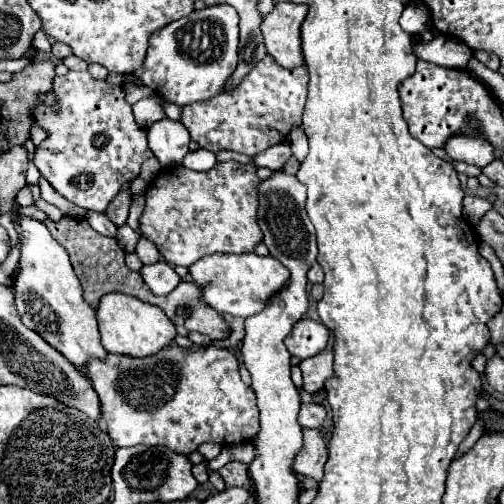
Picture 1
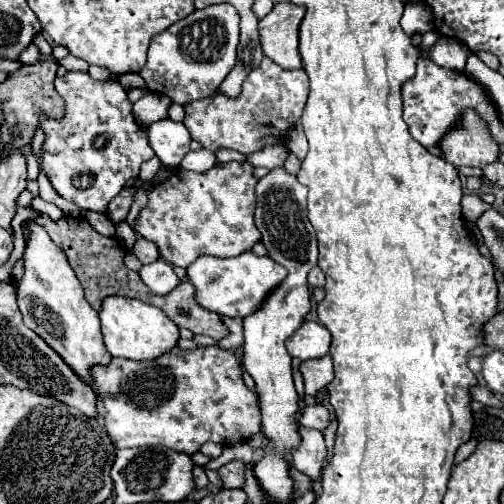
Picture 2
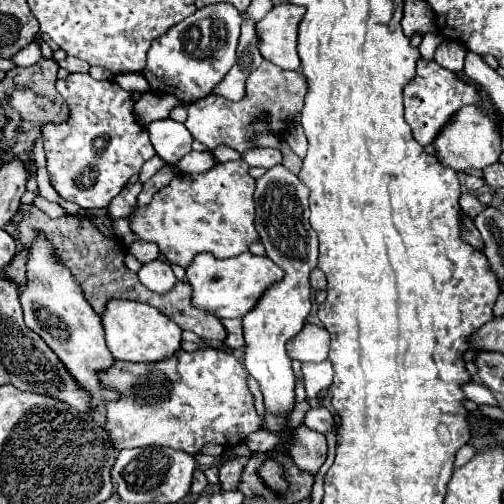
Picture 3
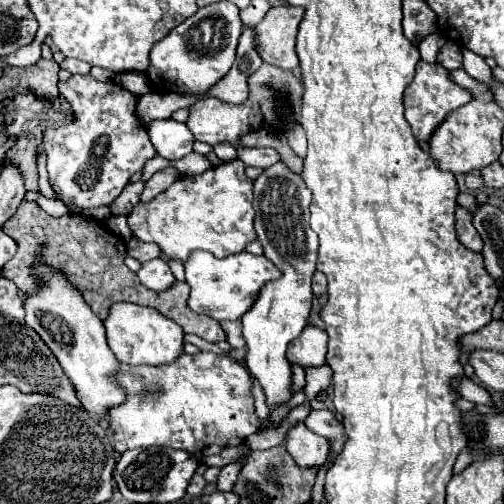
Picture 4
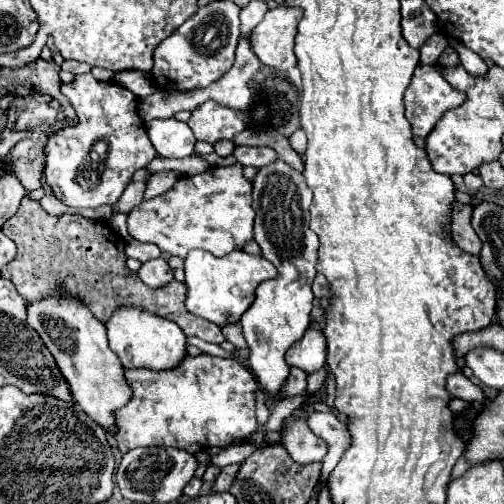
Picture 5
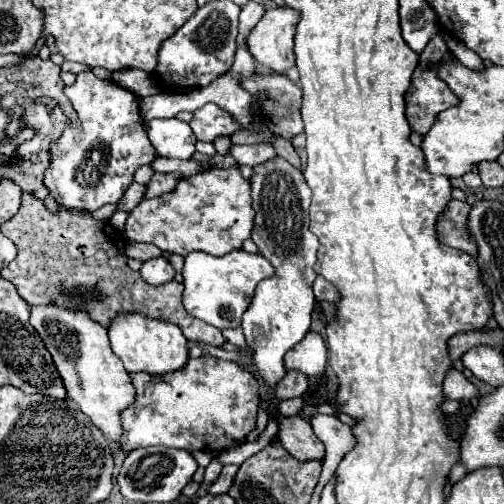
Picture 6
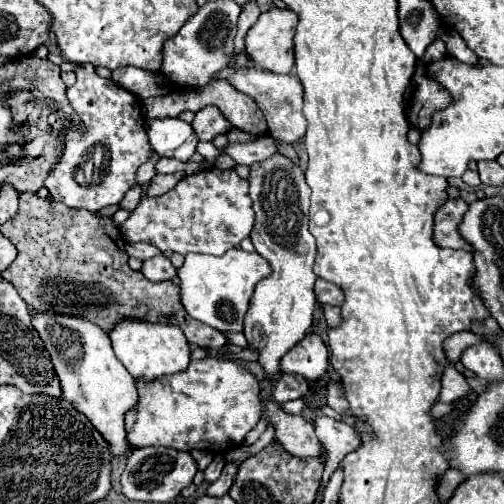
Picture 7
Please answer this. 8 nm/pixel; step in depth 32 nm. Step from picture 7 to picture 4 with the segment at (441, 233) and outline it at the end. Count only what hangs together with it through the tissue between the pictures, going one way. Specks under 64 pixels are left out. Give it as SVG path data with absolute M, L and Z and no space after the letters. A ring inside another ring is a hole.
M456 206L456 236L464 248L468 248L472 252L480 252L482 240L480 240L476 228L472 226L470 210L464 206Z

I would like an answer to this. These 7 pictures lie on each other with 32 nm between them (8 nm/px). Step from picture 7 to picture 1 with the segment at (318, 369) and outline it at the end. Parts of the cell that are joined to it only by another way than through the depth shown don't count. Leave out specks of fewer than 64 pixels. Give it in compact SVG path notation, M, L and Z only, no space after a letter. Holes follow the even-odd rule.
M304 318L300 320L300 324L296 324L292 334L284 342L292 356L304 360L324 352L328 346L328 340L330 340L330 330L324 324Z

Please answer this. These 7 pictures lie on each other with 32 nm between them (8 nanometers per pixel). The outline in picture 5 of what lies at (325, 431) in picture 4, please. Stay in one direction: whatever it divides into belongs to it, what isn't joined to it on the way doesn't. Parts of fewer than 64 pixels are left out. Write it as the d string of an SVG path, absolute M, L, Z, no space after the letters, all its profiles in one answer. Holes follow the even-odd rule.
M314 412L308 416L306 422L328 444L328 454L322 462L322 476L320 476L320 482L324 486L332 474L332 468L336 468L342 452L346 452L350 446L350 432L348 426L340 422L334 412Z

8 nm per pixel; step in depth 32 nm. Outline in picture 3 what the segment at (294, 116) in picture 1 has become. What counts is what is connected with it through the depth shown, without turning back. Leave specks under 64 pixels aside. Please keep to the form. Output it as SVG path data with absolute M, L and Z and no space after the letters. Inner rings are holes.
M266 60L256 72L248 76L246 84L248 84L248 94L244 96L244 100L236 104L226 102L224 98L214 94L188 104L188 120L184 124L194 136L194 140L206 144L210 150L214 150L220 144L226 144L238 152L244 152L252 148L252 144L248 144L250 136L260 132L280 134L288 128L288 124L296 120L298 112L302 110L306 84L304 84L304 76L298 72L276 68L272 62Z

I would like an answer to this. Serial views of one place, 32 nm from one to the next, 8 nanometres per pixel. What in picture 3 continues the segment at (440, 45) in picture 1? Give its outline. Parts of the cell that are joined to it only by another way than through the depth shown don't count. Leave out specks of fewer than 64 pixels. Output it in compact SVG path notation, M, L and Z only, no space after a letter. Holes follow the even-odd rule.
M446 38L442 42L442 46L438 46L436 56L434 56L434 62L438 62L440 66L444 66L446 70L458 72L464 66L464 50L466 50L464 46L460 46L458 42Z

